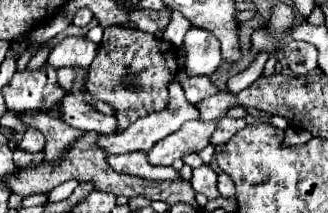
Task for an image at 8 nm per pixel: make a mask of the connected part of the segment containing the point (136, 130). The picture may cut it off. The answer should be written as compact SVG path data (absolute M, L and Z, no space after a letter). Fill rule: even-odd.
M174 80L172 82L172 92L170 92L170 102L168 102L168 106L162 112L154 112L154 114L148 114L148 116L136 120L124 132L116 132L116 134L110 134L110 136L102 136L100 138L100 146L108 154L124 154L124 152L136 152L136 150L146 150L148 152L148 148L152 148L156 142L160 142L162 138L166 138L168 134L176 132L184 122L198 120L198 118L200 118L198 108L194 104L188 104L188 100L184 98L182 86L178 84L178 80Z

